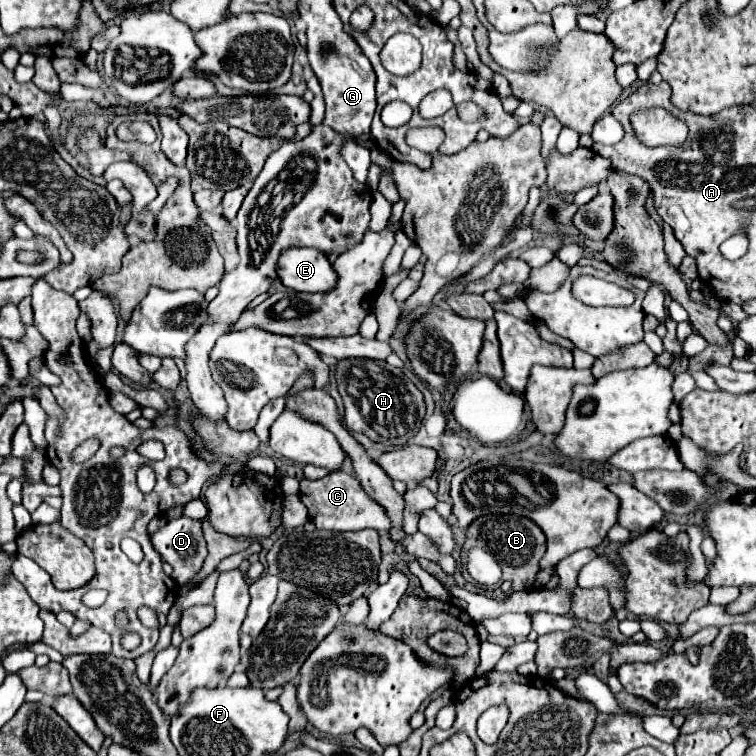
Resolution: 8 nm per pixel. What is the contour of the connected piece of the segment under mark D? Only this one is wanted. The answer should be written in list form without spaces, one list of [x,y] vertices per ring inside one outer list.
[[[184,515],[158,529],[152,535],[152,545],[162,555],[162,561],[172,565],[172,579],[180,585],[188,583],[200,573],[208,555],[202,521]]]

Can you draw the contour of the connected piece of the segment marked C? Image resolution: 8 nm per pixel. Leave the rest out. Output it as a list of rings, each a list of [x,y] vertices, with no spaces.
[[[344,471],[328,473],[326,477],[318,481],[302,479],[300,481],[300,499],[306,505],[310,519],[316,523],[318,529],[330,529],[330,531],[358,531],[358,529],[384,529],[390,531],[390,517],[386,517],[386,511],[372,501],[366,491],[362,489],[360,481],[352,475],[346,475]]]

